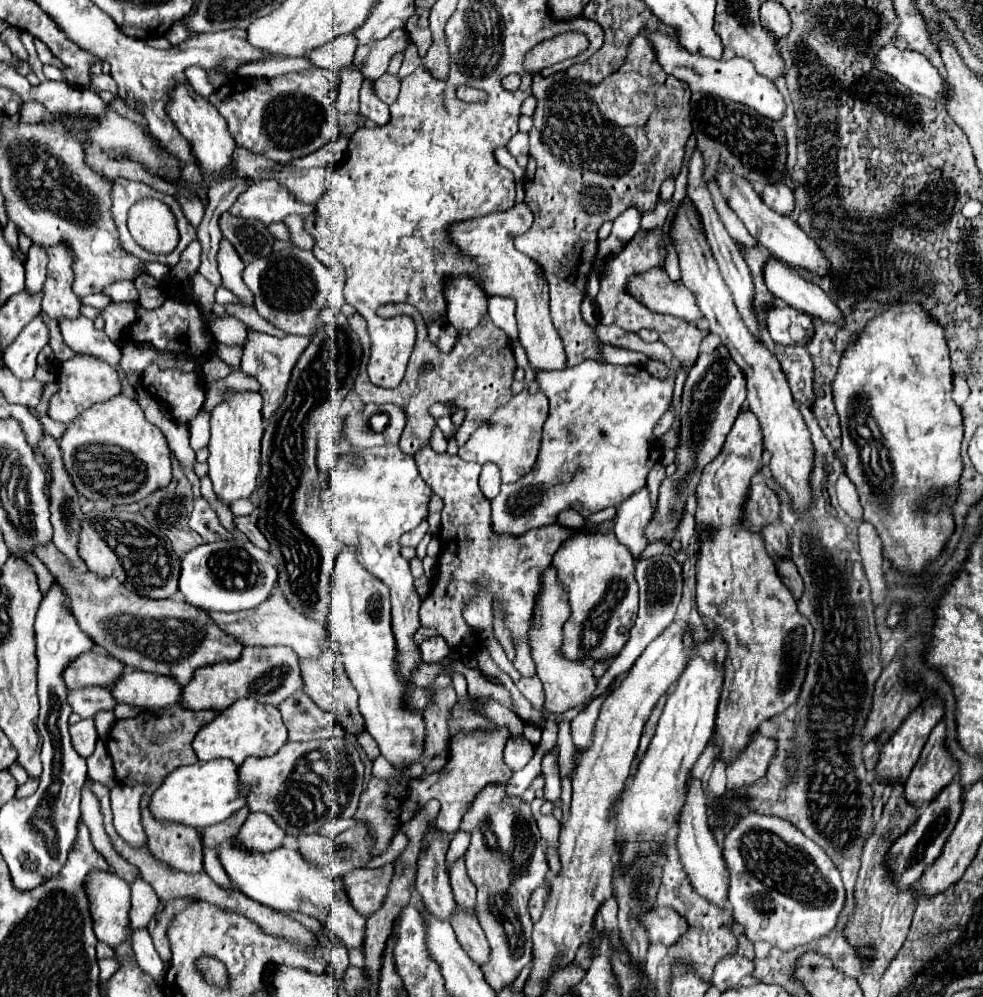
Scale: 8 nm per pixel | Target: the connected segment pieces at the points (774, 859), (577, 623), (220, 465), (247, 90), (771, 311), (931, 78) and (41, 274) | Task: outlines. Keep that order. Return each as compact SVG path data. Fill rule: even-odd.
M744 812L738 818L738 824L726 834L722 856L730 872L728 902L732 906L732 916L734 922L744 928L748 940L762 940L770 946L790 950L808 944L814 938L826 936L834 930L838 912L842 910L846 900L840 872L836 864L826 856L826 852L790 822L776 816L762 816L758 812Z
M578 530L578 536L562 542L552 562L558 570L558 580L570 592L572 614L564 624L564 656L570 660L610 660L626 644L626 634L634 626L634 616L638 614L634 558L622 548L622 544L618 544L612 530Z
M258 392L228 394L228 400L212 410L212 438L208 442L208 474L214 484L214 494L230 506L240 498L250 498L256 490L256 478L260 472L260 442L262 442L262 396Z
M308 68L302 72L290 72L276 78L234 78L216 88L210 96L210 102L226 118L228 130L238 146L244 146L256 154L262 154L276 162L292 162L296 158L308 156L322 148L328 142L334 142L340 136L338 114L334 108L338 96L338 72Z
M786 304L766 306L768 332L776 344L806 344L812 336L812 318Z
M886 44L878 50L874 68L880 68L906 88L910 88L916 94L922 94L926 98L940 98L942 96L942 78L936 72L936 68L914 50L902 50L894 44Z
M32 244L26 260L26 292L28 294L38 294L42 292L46 280L46 252Z

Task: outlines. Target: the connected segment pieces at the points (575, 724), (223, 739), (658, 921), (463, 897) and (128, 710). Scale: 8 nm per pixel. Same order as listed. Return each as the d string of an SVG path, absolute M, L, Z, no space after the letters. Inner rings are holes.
M611 684L603 694L593 700L588 708L580 712L572 722L570 722L570 734L572 734L572 742L580 748L580 750L586 750L592 742L592 728L594 728L594 722L596 722L602 703L613 690L613 684Z
M242 698L234 702L232 706L228 706L226 710L222 710L210 724L206 724L196 734L192 746L194 746L198 760L202 762L210 762L216 758L228 758L236 766L242 766L242 762L248 756L264 758L264 756L276 754L286 744L286 740L288 740L288 732L286 732L286 726L282 724L282 718L276 706L260 704L252 698Z
M654 906L646 910L640 916L640 924L646 928L648 940L652 944L656 942L664 946L674 944L688 930L686 920L678 916L678 912L672 912L670 908L664 908L664 906Z
M458 858L452 866L450 866L450 884L452 884L452 892L458 904L462 904L470 914L474 914L474 898L476 898L476 888L472 884L472 880L466 874L466 866L464 866L464 858Z
M117 704L114 708L114 714L117 720L135 717L140 712L140 708L133 707L128 704Z

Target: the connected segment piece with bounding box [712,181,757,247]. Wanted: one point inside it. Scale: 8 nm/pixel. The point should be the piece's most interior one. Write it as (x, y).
(734, 226)

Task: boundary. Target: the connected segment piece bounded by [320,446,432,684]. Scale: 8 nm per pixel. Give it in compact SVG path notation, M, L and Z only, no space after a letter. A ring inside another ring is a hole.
M398 446L350 452L350 456L360 458L364 464L354 466L342 456L330 472L326 490L320 494L320 506L328 514L338 540L356 548L358 562L390 588L392 632L396 638L396 672L406 684L410 684L412 674L420 664L414 632L420 628L418 610L422 602L414 592L414 578L410 576L408 560L404 560L400 554L400 536L414 530L428 516L428 500L432 490L422 480L414 458L408 462L406 454Z

